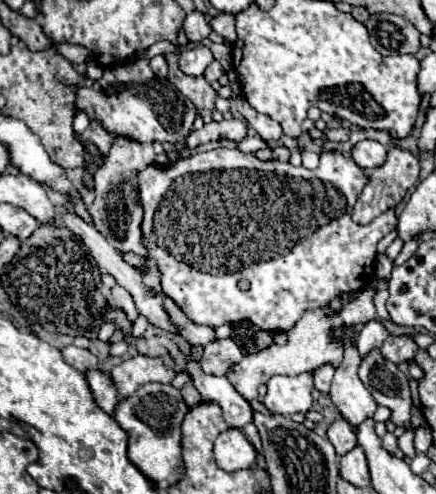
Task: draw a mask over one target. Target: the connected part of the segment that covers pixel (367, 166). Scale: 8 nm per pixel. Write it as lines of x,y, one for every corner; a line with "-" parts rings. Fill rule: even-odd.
368,139
360,141
352,147
352,159
364,171
372,171
372,169
380,167
386,161
386,153
388,153
388,149
382,143
368,141

